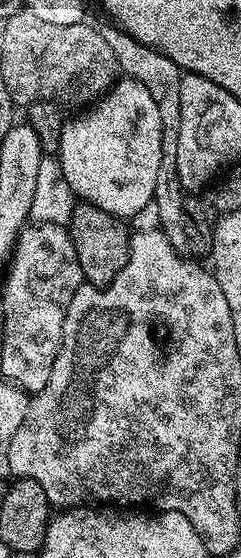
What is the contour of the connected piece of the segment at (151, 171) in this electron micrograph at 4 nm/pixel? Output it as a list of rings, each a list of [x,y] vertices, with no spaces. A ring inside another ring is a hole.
[[[122,78],[114,87],[79,116],[74,116],[62,125],[62,137],[56,157],[62,164],[68,186],[79,201],[100,206],[108,214],[131,218],[150,200],[154,199],[156,174],[160,171],[160,113],[156,102],[148,95],[148,90],[136,80]]]

